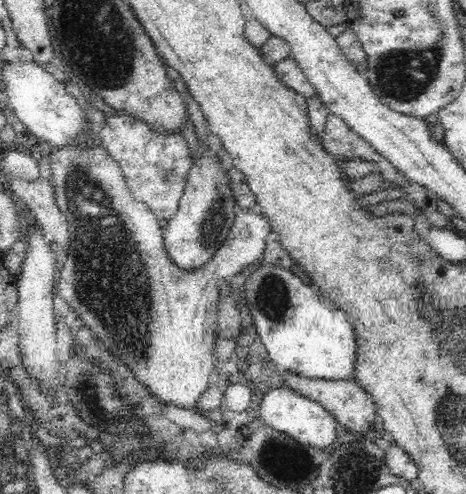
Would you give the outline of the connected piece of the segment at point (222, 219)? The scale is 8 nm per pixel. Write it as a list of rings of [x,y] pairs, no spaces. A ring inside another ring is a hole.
[[[201,144],[201,156],[193,158],[193,168],[186,176],[185,190],[182,192],[177,213],[168,221],[163,229],[164,246],[168,256],[182,270],[199,270],[201,266],[214,256],[227,240],[231,224],[235,219],[233,186],[228,174],[223,170],[223,158],[219,150],[209,150],[209,146]]]

